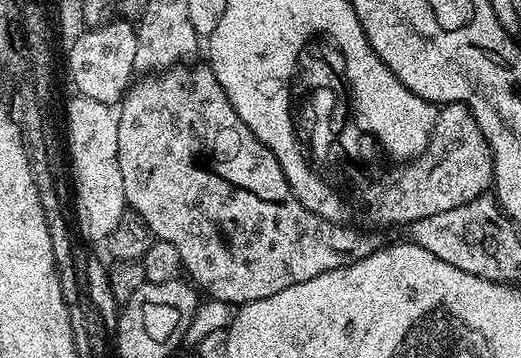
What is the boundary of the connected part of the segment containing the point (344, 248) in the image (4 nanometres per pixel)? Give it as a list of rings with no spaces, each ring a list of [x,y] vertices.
[[[209,65],[189,66],[171,68],[155,73],[153,76],[143,77],[139,86],[137,83],[126,91],[126,96],[122,99],[120,109],[117,111],[116,152],[120,164],[120,177],[124,180],[127,207],[142,217],[144,224],[148,224],[151,235],[157,241],[172,244],[180,251],[180,260],[185,273],[187,275],[190,273],[189,281],[203,295],[221,302],[228,302],[231,307],[237,308],[252,300],[264,300],[264,296],[276,296],[276,292],[284,292],[284,288],[292,288],[292,284],[304,284],[304,280],[312,280],[312,276],[320,276],[324,272],[332,272],[336,268],[347,266],[361,258],[367,258],[372,251],[379,249],[380,241],[378,242],[376,235],[357,234],[350,226],[337,226],[334,220],[321,218],[320,215],[306,210],[304,204],[300,204],[300,200],[292,192],[276,156],[256,138],[248,125],[244,124],[244,120],[236,116],[224,88],[220,88]]]

